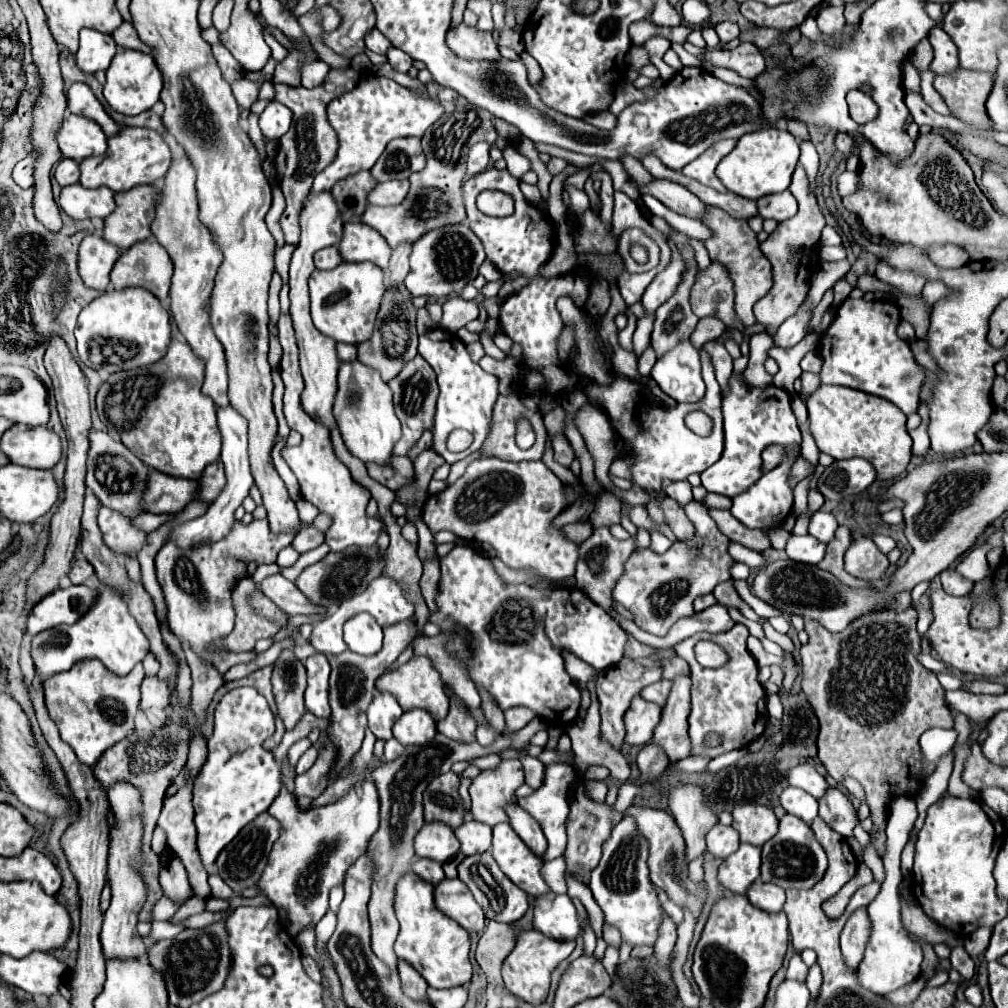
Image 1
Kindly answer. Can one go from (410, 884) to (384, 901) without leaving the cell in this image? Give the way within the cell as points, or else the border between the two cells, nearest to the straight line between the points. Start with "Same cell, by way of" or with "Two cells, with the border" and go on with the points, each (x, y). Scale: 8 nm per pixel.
Two cells, with the border (399, 961), (393, 949), (399, 934), (399, 922), (394, 910), (394, 894), (398, 880), (403, 875), (406, 875), (406, 872), (411, 871)

